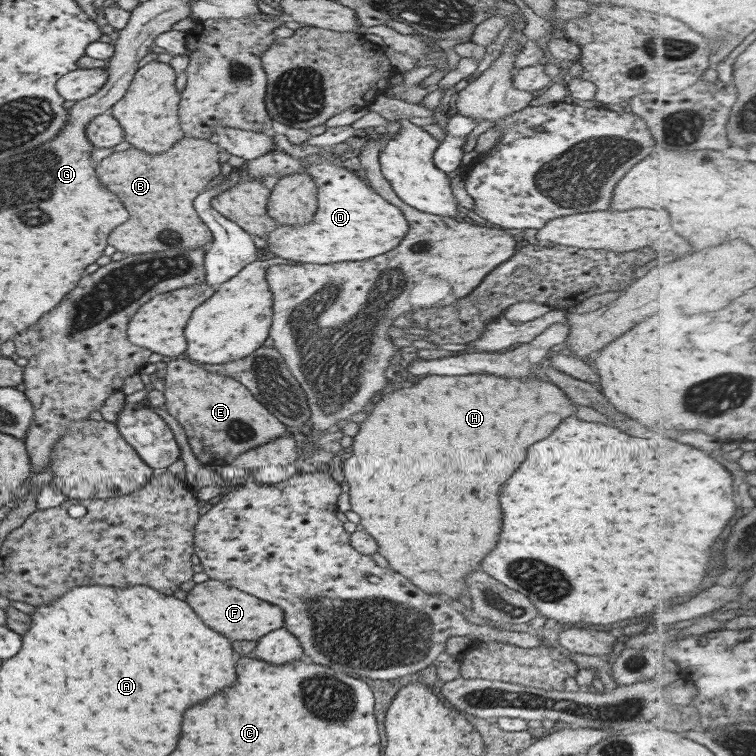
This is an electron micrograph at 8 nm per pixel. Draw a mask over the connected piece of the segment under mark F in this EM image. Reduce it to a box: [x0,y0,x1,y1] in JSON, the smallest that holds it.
[184,579,284,641]

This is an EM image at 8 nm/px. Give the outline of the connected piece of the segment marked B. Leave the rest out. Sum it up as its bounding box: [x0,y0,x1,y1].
[95,136,221,255]

